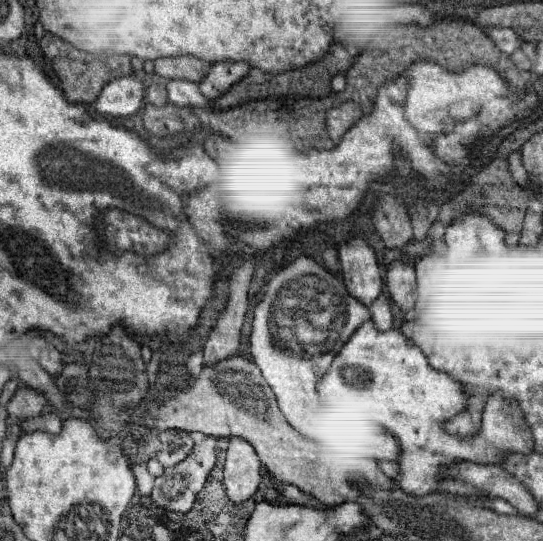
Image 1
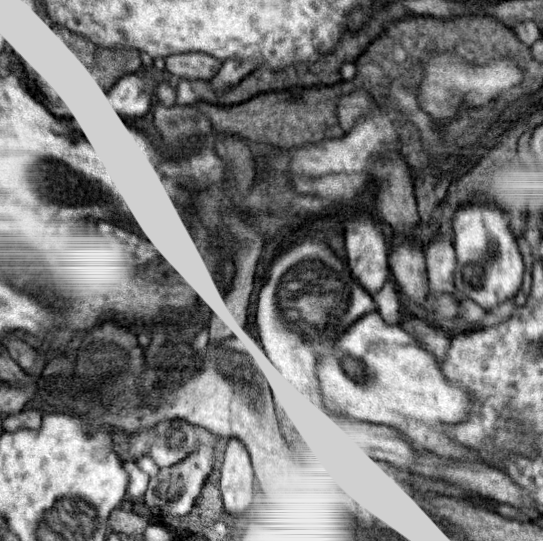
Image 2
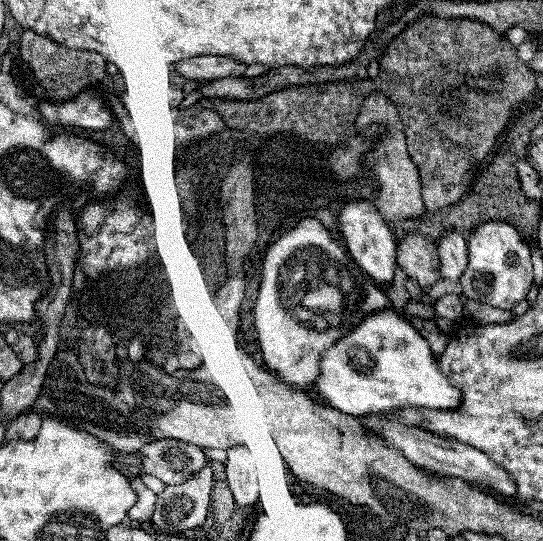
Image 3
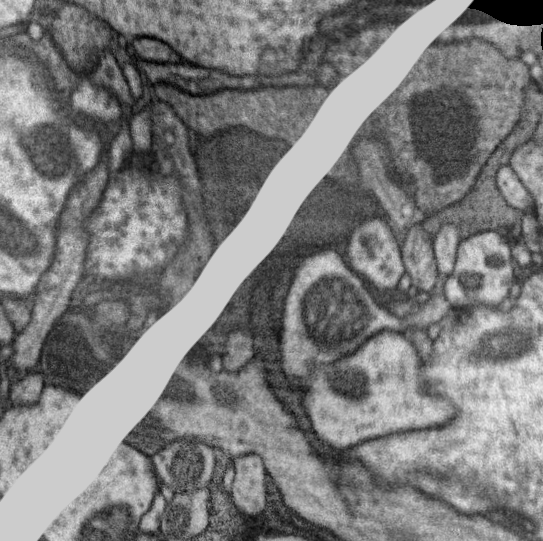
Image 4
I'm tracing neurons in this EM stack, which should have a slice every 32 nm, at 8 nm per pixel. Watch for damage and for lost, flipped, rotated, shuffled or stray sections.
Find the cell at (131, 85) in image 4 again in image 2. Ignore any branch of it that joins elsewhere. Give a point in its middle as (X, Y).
(167, 96)

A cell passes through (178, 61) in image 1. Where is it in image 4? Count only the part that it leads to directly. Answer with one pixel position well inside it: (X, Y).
(147, 49)

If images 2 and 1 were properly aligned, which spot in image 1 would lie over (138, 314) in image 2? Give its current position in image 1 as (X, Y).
(143, 321)

